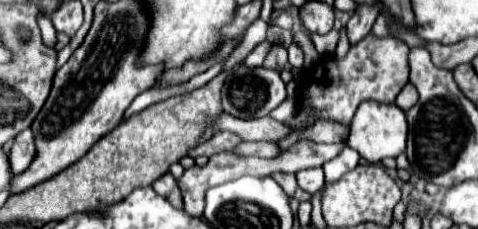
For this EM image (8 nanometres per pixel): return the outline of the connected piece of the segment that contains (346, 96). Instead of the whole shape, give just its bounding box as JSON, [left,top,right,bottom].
[284,34,408,128]

